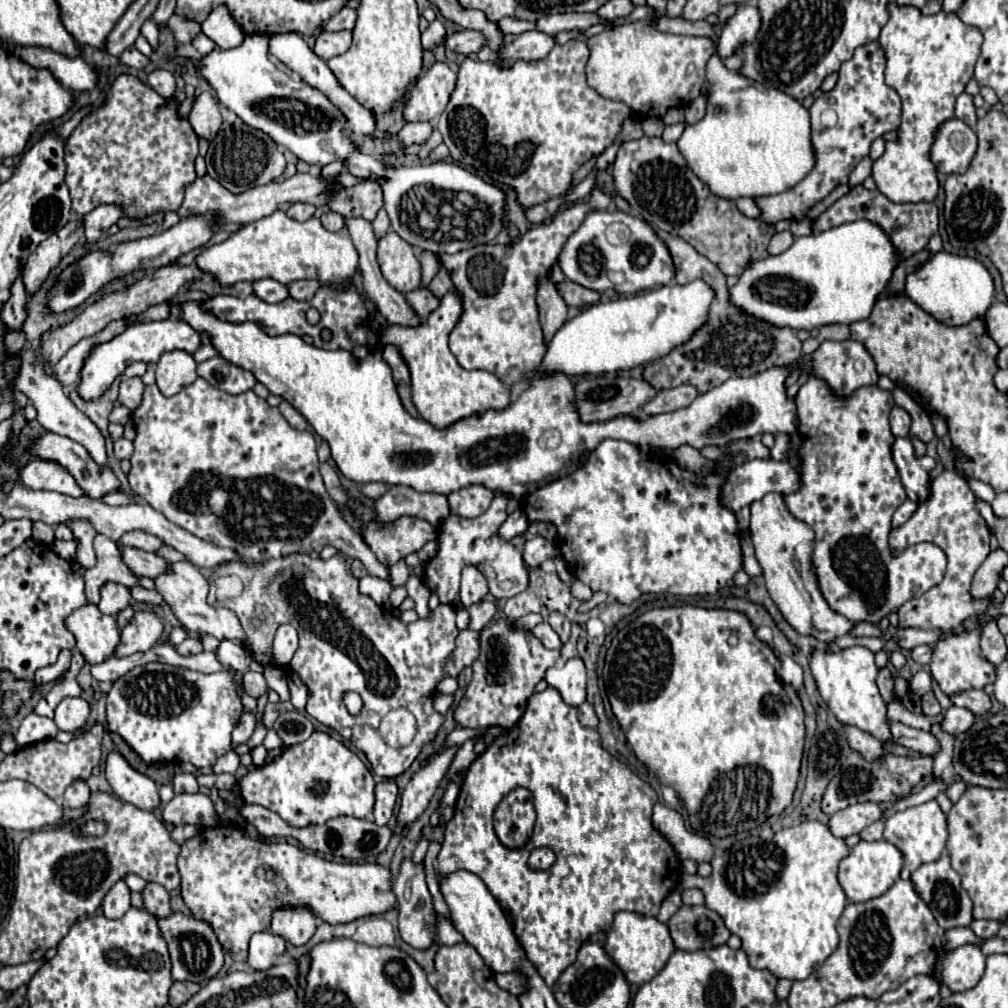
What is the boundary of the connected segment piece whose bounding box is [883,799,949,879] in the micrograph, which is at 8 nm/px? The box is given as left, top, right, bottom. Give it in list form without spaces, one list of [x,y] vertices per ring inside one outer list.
[[[927,801],[923,805],[905,809],[905,811],[897,811],[893,813],[887,821],[885,821],[885,833],[883,837],[893,843],[901,853],[903,853],[903,871],[901,871],[901,879],[909,879],[911,871],[915,871],[915,867],[935,861],[941,857],[945,845],[947,845],[947,819],[945,813],[941,811],[941,807],[937,805],[937,801]]]

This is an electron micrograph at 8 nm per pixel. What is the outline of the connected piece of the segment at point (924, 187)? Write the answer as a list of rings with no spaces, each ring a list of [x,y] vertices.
[[[889,3],[889,21],[881,29],[879,45],[885,53],[885,83],[893,87],[903,103],[903,117],[897,129],[897,139],[885,145],[885,153],[873,163],[873,179],[877,189],[893,203],[933,203],[939,195],[937,169],[931,161],[931,143],[939,127],[955,117],[955,99],[965,91],[965,85],[973,77],[975,61],[979,57],[983,35],[977,27],[965,25],[955,13],[939,11],[937,15],[921,15],[915,7],[899,7]]]

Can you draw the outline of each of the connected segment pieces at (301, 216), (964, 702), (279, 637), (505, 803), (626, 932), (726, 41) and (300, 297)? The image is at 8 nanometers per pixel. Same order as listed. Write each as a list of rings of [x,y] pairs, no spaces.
[[[293,203],[289,207],[287,215],[291,219],[295,219],[295,221],[307,221],[307,219],[311,219],[315,215],[315,207],[309,205],[309,203]]]
[[[971,689],[971,691],[965,691],[965,693],[957,695],[957,697],[951,697],[951,701],[957,707],[965,707],[973,715],[979,715],[979,717],[985,717],[991,711],[989,695],[985,691],[977,691],[977,689]]]
[[[281,625],[277,629],[275,641],[273,641],[273,663],[281,669],[289,669],[289,663],[299,647],[299,637],[293,625]]]
[[[525,787],[513,789],[509,795],[501,799],[493,815],[495,833],[505,847],[523,847],[535,825],[535,807],[533,795]]]
[[[619,911],[615,915],[615,921],[607,933],[607,939],[603,943],[607,955],[617,963],[617,967],[625,973],[629,983],[643,985],[651,981],[667,963],[671,953],[675,951],[675,945],[671,941],[669,929],[665,923],[657,921],[655,917],[639,915],[639,913],[627,913]]]
[[[743,5],[737,9],[737,13],[729,19],[729,23],[723,27],[723,33],[719,37],[719,55],[733,55],[737,47],[745,41],[751,43],[759,31],[759,11],[753,5]]]
[[[305,279],[305,281],[295,281],[289,285],[289,295],[297,301],[309,301],[313,297],[313,293],[319,289],[319,281],[317,279]]]

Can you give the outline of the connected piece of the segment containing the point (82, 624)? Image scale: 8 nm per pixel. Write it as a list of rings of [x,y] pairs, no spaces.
[[[87,603],[67,617],[67,629],[75,635],[77,651],[95,665],[111,657],[119,645],[119,629],[111,615],[103,615],[97,605]]]

